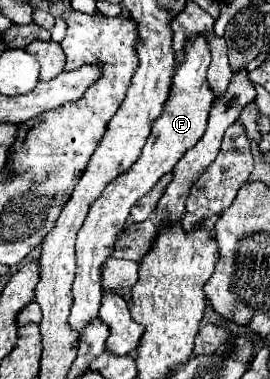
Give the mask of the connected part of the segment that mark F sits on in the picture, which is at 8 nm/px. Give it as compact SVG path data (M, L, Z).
M195 37L185 45L185 61L175 71L175 81L171 89L171 97L165 101L163 113L159 119L153 121L151 135L137 159L137 163L119 179L115 179L111 185L105 187L101 197L91 205L91 211L77 233L77 245L75 245L75 257L77 257L77 273L73 281L73 305L69 315L69 325L79 335L83 329L97 319L99 315L99 303L101 303L101 269L103 263L113 257L115 241L123 235L125 223L129 219L129 209L135 205L139 197L143 197L165 173L171 173L175 163L185 155L187 149L191 149L207 127L207 115L213 105L213 93L207 87L205 71L209 67L211 55L209 47L205 43L205 37Z

